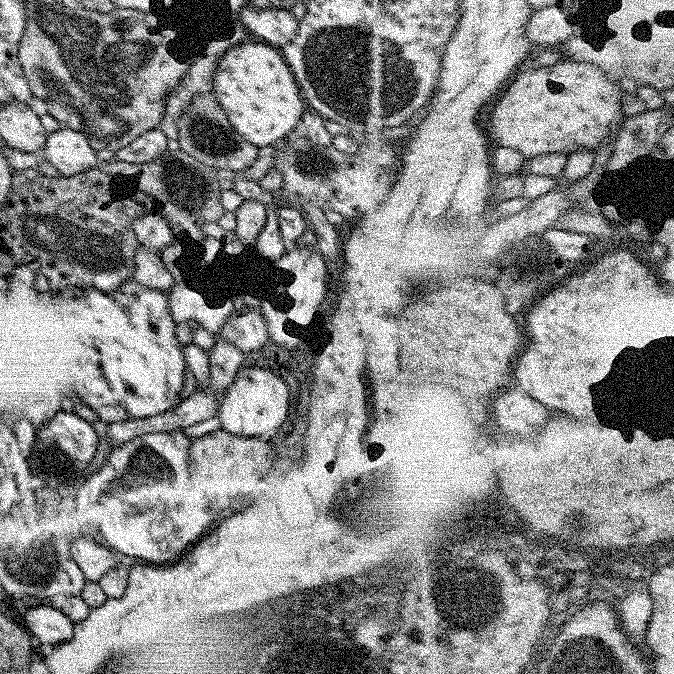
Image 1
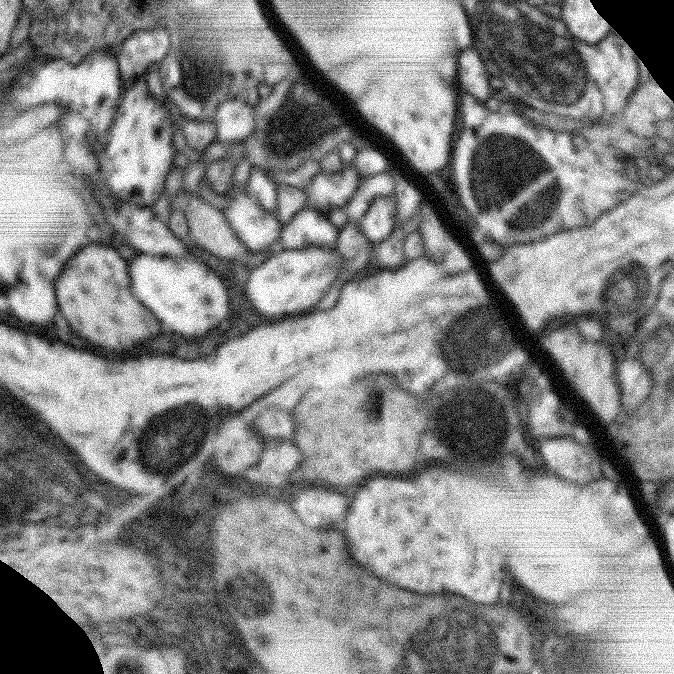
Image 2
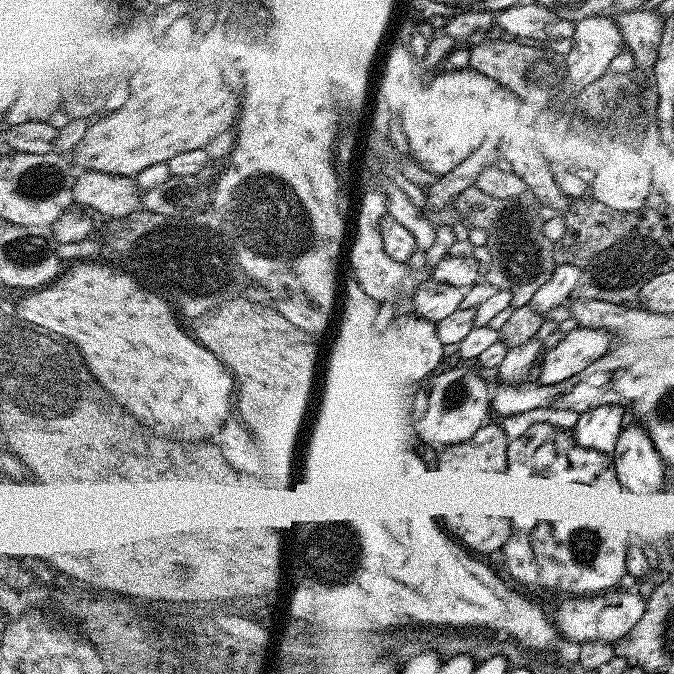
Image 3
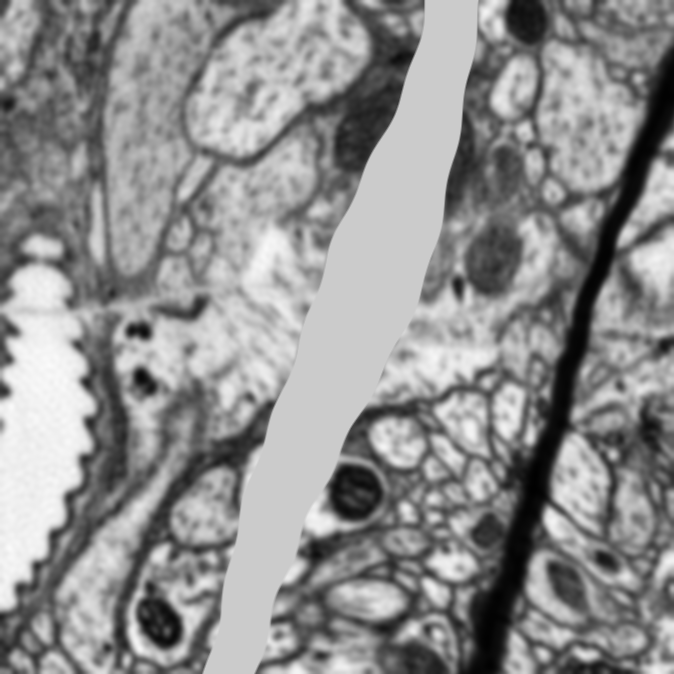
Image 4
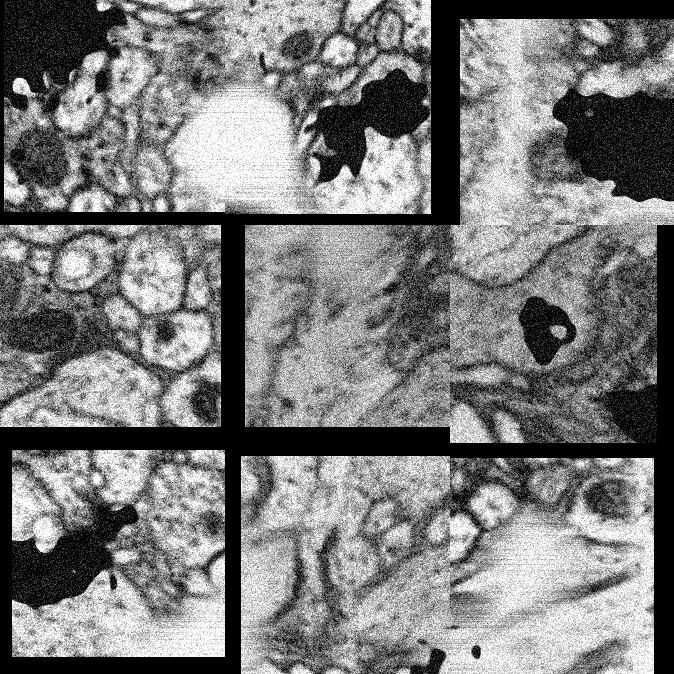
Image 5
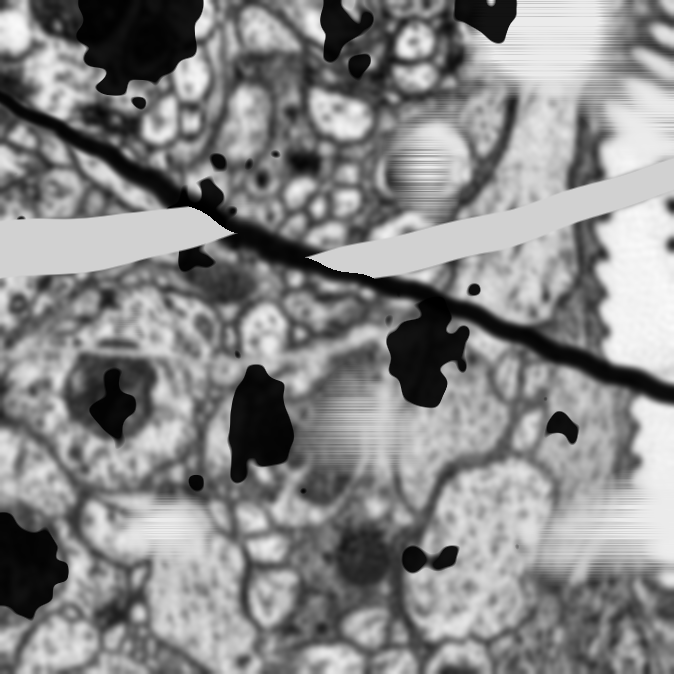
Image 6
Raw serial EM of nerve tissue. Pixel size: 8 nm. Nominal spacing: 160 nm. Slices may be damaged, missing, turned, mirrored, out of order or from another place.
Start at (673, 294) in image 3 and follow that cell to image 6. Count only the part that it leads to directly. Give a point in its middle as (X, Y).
(261, 31)

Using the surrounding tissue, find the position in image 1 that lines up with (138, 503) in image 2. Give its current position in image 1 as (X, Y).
(416, 571)

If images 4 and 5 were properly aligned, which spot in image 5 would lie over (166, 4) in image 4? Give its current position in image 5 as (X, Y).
(602, 282)

